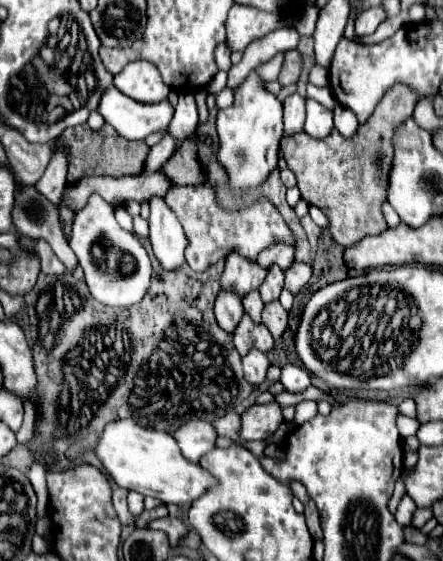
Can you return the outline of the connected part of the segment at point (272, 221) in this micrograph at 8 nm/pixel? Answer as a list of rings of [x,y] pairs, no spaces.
[[[173,185],[167,191],[165,201],[177,213],[177,217],[185,229],[185,237],[189,241],[189,245],[185,249],[185,259],[191,265],[191,269],[195,269],[195,271],[203,271],[205,267],[213,265],[219,257],[229,255],[231,251],[239,251],[241,255],[255,259],[259,251],[263,251],[265,247],[273,245],[277,241],[285,241],[287,245],[293,245],[289,227],[285,225],[279,211],[267,199],[261,199],[251,209],[241,209],[241,211],[233,213],[233,211],[225,211],[217,205],[211,185],[193,185],[193,187]]]

